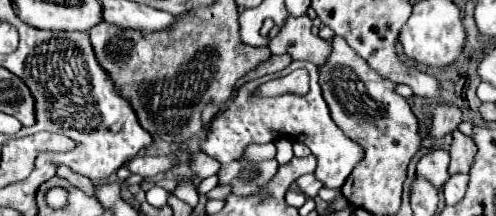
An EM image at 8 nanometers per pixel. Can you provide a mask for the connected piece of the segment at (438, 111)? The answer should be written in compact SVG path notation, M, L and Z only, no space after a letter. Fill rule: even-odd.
M437 103L435 111L433 111L433 129L431 129L431 137L439 139L447 133L451 133L453 129L457 129L457 125L463 121L461 111L457 109L457 105L449 105L449 103Z

